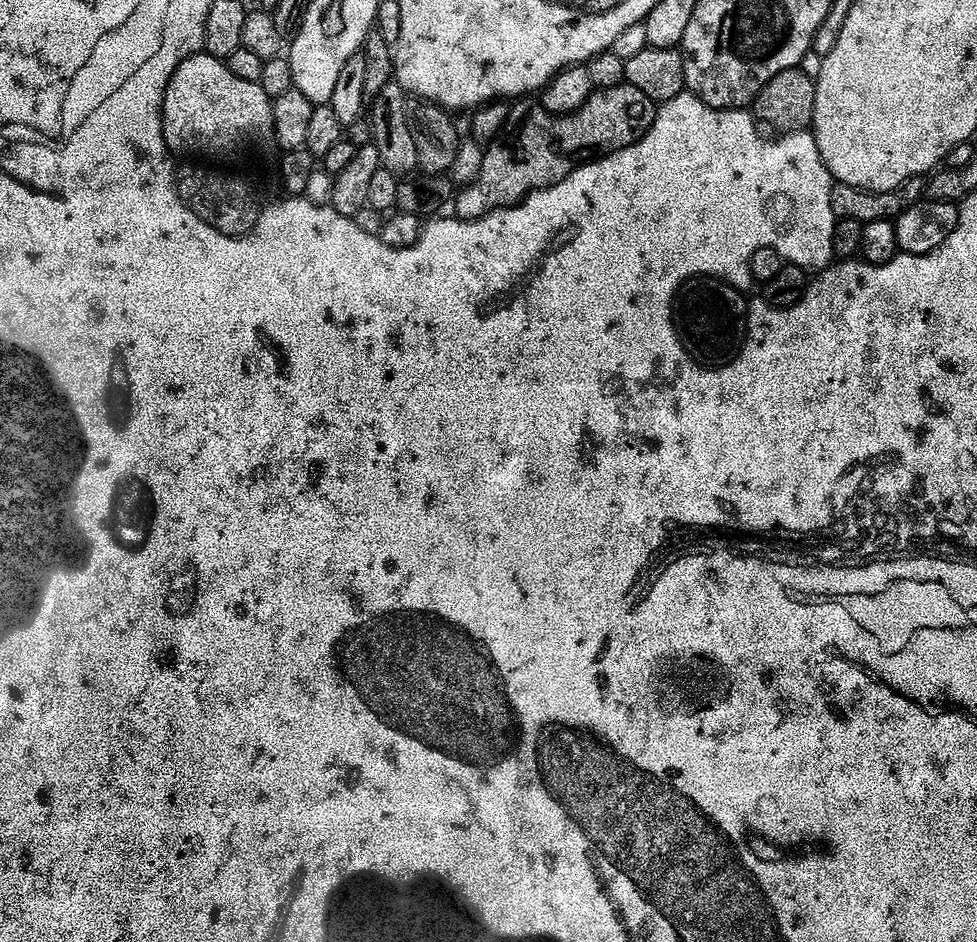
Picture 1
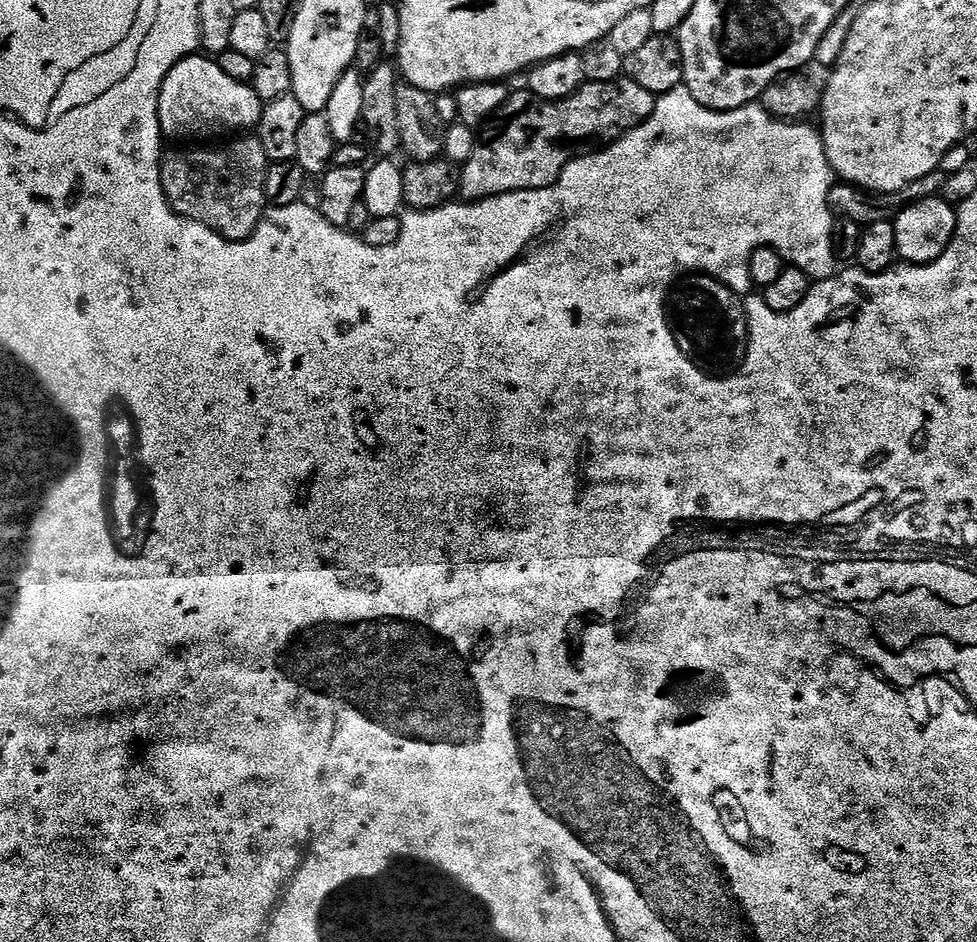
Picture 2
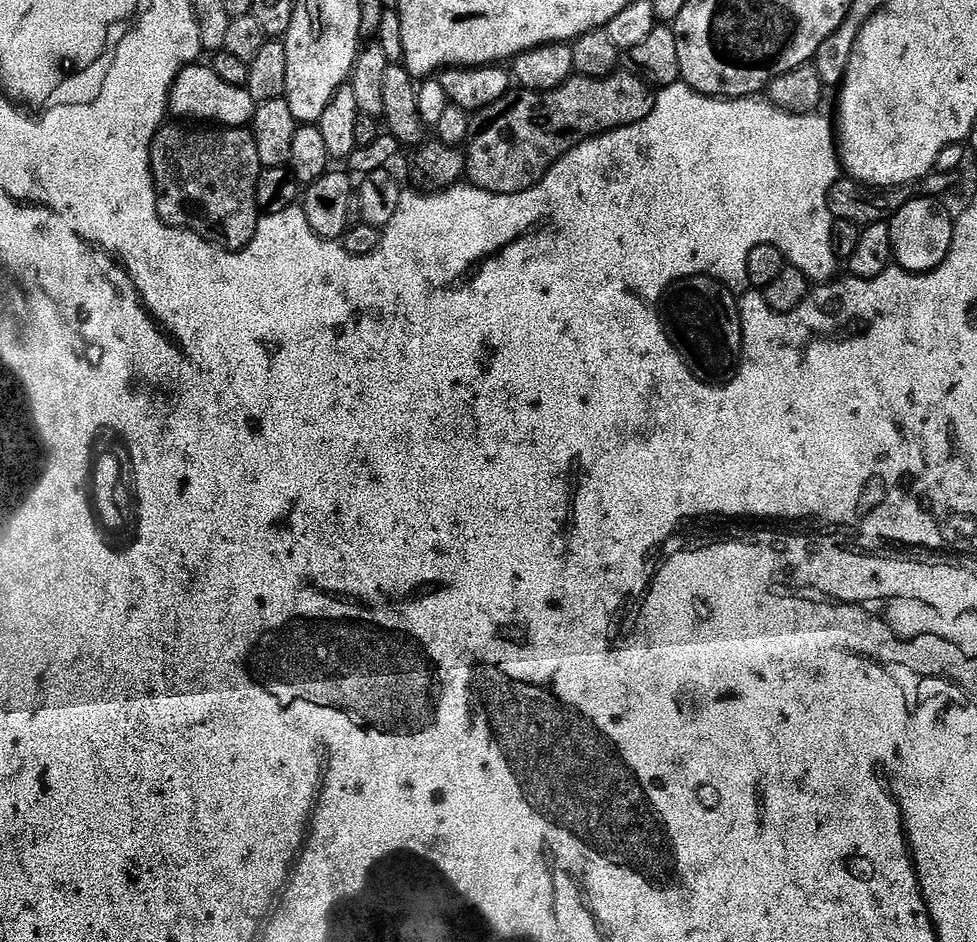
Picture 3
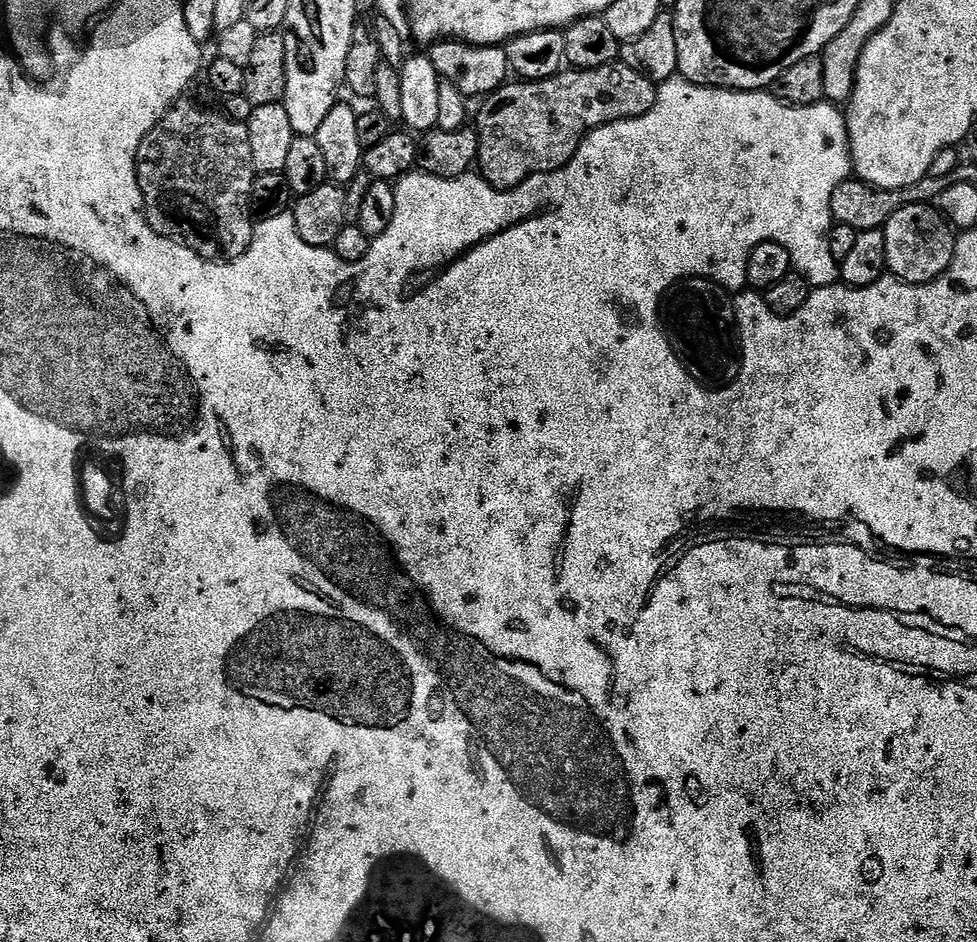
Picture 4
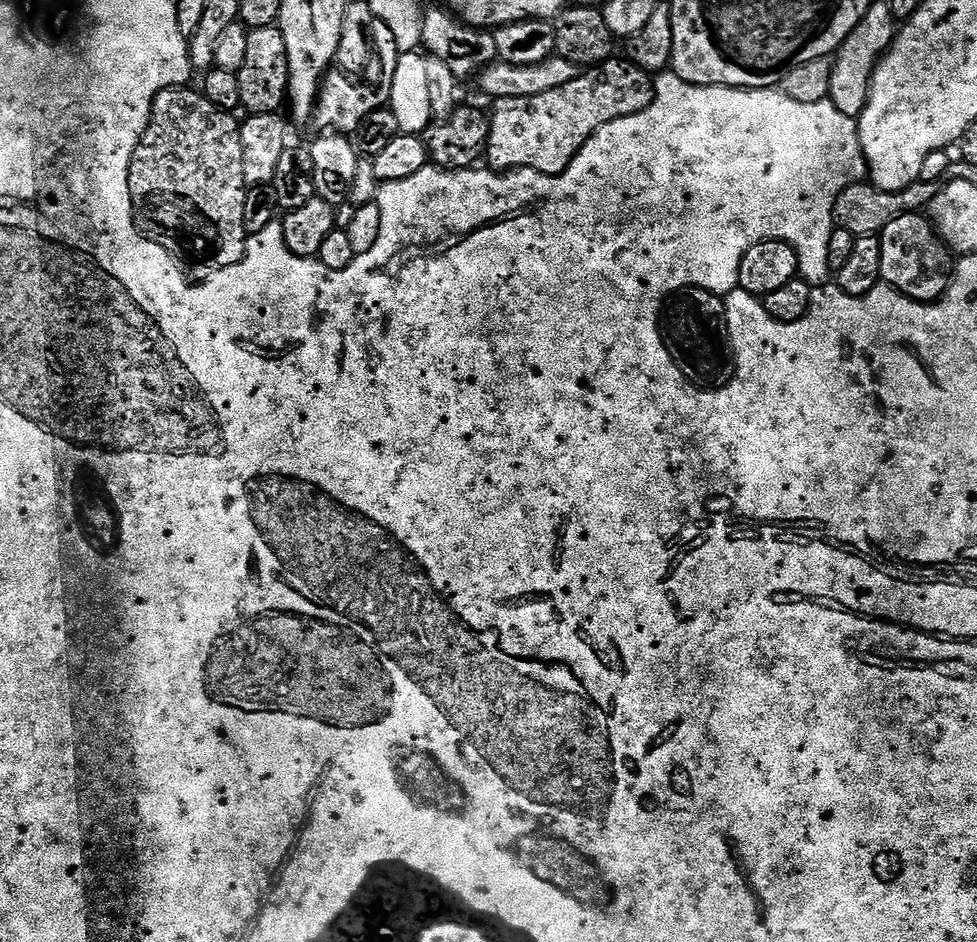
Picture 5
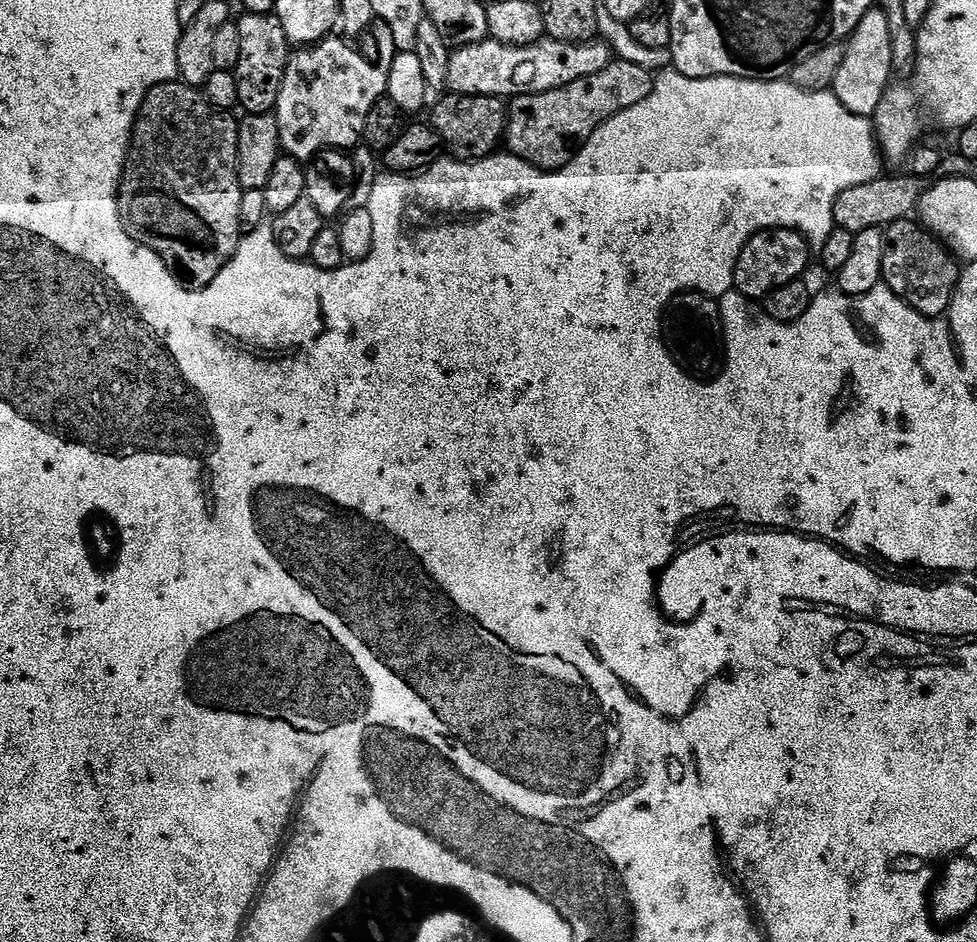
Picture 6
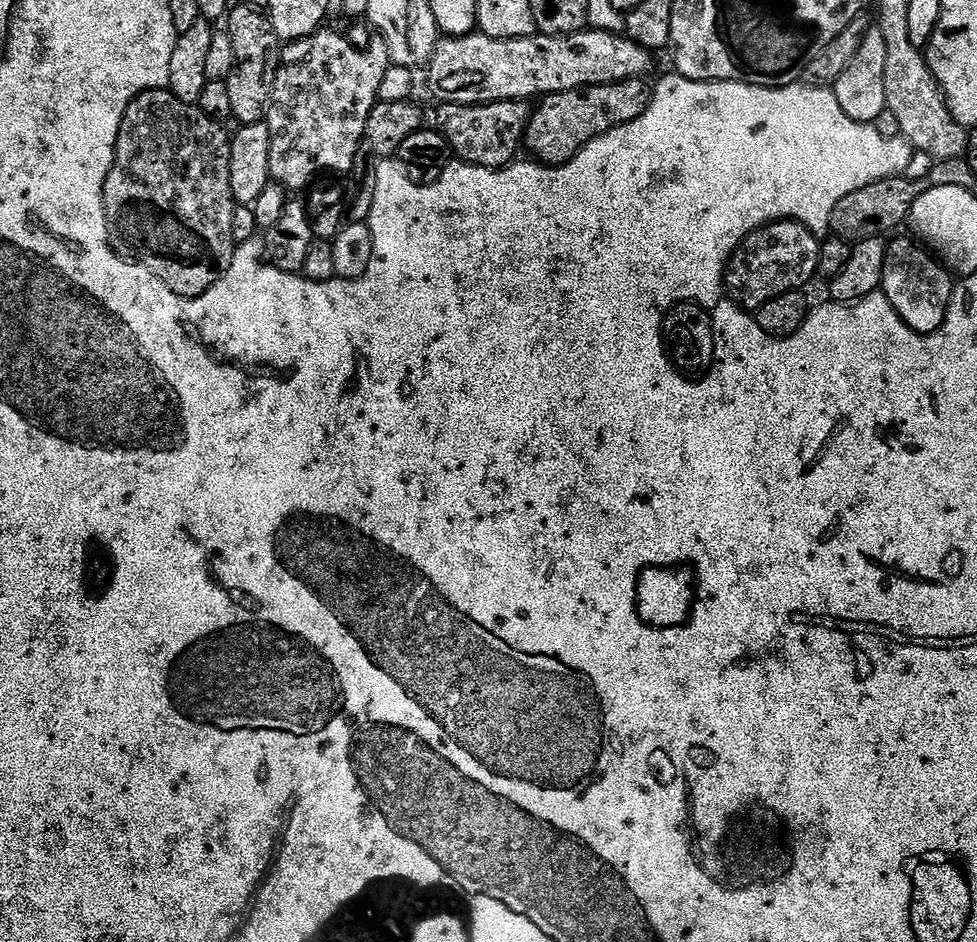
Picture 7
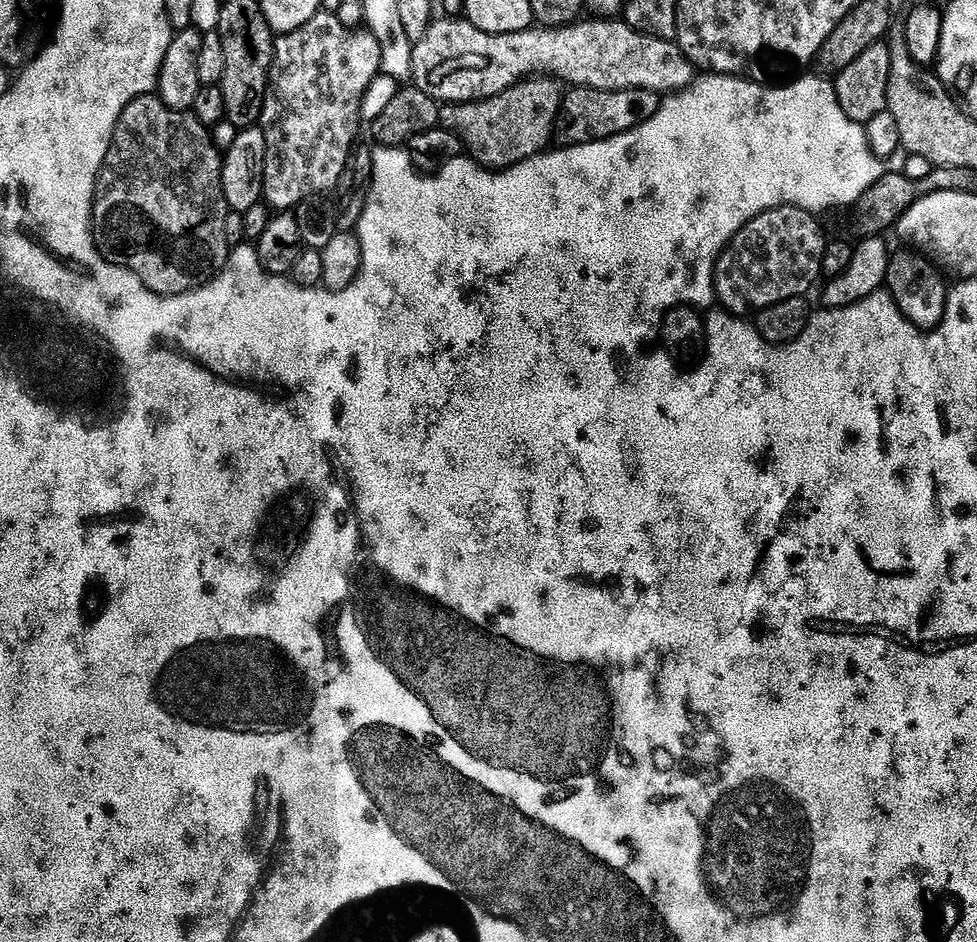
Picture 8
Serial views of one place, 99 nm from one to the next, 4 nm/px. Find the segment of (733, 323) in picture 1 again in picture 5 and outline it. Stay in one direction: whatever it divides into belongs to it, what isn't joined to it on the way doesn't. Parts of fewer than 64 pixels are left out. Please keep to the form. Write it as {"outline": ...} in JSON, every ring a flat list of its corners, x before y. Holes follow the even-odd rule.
{"outline":[[679,288,672,293,662,309,662,339,670,350,670,358,674,358,691,384,697,384,701,390,711,390,724,388,731,382,734,364,726,347,728,325,724,300,715,292,701,288]]}

